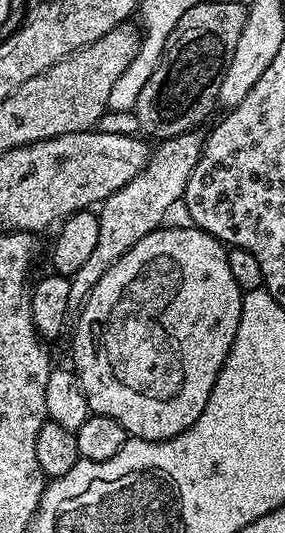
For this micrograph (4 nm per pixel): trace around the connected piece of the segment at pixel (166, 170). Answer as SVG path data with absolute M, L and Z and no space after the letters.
M196 130L160 140L152 148L152 155L142 172L99 204L99 245L95 245L91 258L70 278L71 293L67 293L70 317L81 314L90 293L95 285L99 285L99 277L103 277L103 273L107 273L107 269L111 269L111 265L115 265L115 261L135 245L135 241L143 241L147 233L162 226L166 222L165 214L184 200L187 181L191 181L191 173L205 148L205 138L200 130Z

